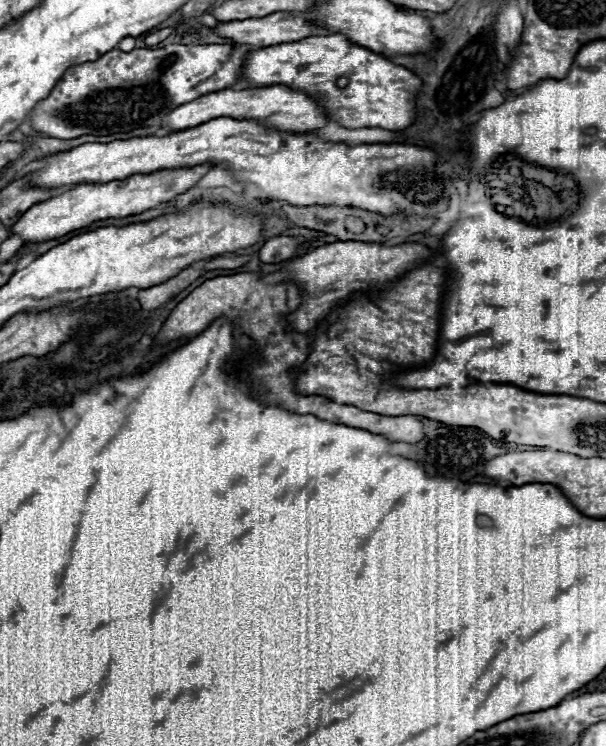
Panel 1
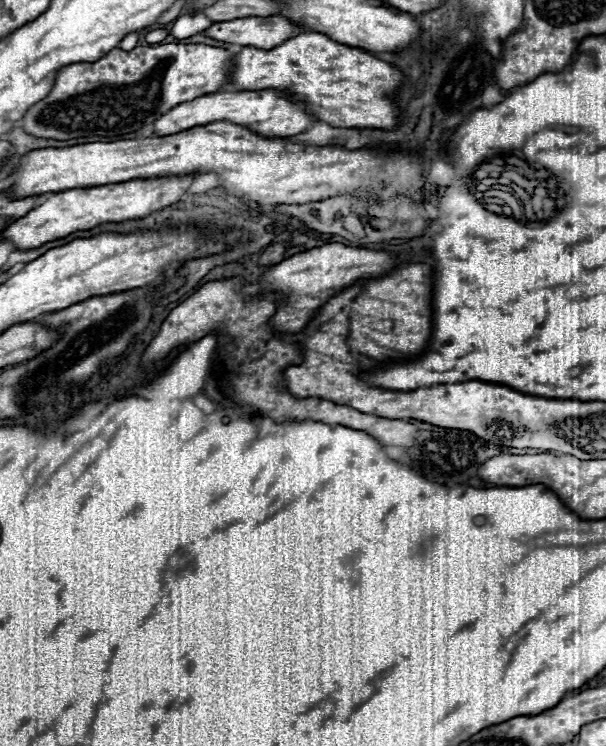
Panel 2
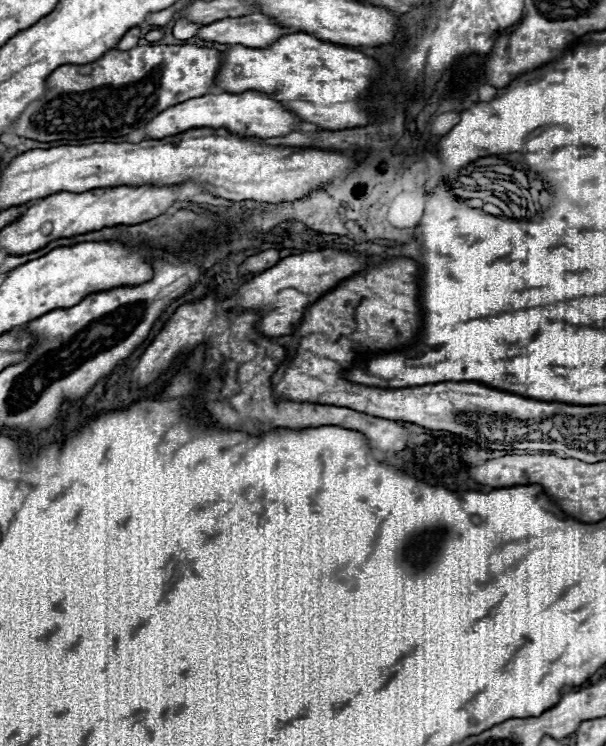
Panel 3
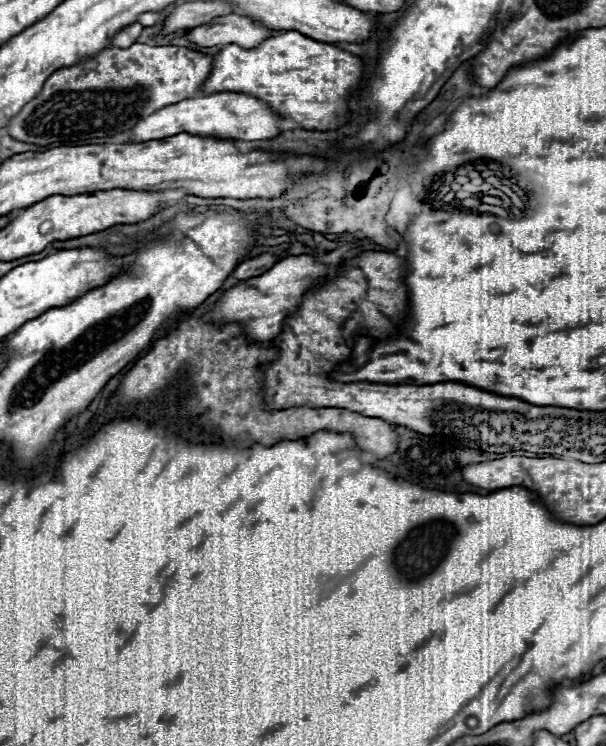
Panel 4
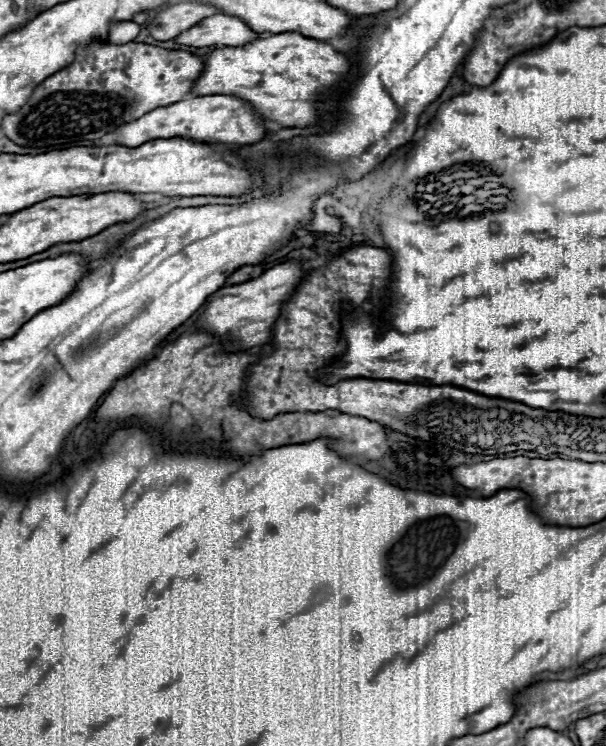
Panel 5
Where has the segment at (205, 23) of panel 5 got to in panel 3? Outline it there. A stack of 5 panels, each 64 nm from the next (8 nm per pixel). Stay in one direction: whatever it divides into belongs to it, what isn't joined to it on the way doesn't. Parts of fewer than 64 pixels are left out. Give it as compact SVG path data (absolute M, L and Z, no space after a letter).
M248 14L236 18L222 18L202 26L196 38L204 42L242 44L246 48L266 48L280 36L288 34L288 28L272 22L264 14Z

